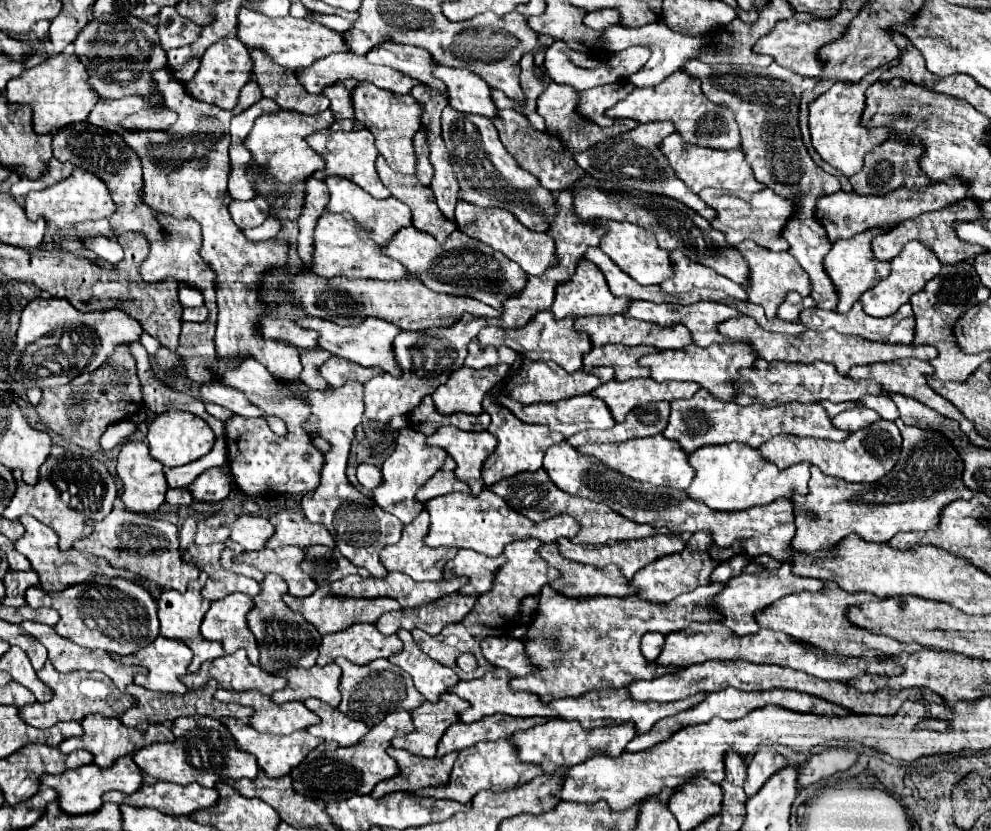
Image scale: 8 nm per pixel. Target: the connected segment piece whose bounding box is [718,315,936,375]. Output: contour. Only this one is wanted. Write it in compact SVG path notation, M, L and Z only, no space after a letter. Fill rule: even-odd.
M732 317L726 319L718 325L718 331L724 337L730 339L738 339L738 341L746 341L750 345L750 349L766 359L766 361L788 361L788 363L814 363L814 361L826 361L832 363L836 367L838 373L846 375L850 367L854 365L868 365L868 363L876 363L876 361L896 361L896 359L908 359L908 357L916 357L922 361L930 361L936 357L936 349L934 347L914 347L914 345L886 345L886 343L876 343L876 341L868 341L862 339L860 335L842 335L834 329L828 329L824 333L818 331L810 331L806 329L800 335L782 335L782 333L770 333L764 331L752 317Z

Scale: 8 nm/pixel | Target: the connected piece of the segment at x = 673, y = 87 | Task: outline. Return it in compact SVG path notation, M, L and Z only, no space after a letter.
M676 71L666 77L662 83L646 89L634 89L624 101L606 111L608 117L614 119L634 119L638 123L654 123L654 121L670 121L676 127L676 133L692 145L710 147L730 151L738 147L740 135L734 115L726 107L718 107L706 97L702 97L700 81L692 81L684 71Z

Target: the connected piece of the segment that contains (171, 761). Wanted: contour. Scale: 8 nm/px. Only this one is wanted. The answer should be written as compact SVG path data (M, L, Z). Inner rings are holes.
M178 717L170 731L174 733L174 741L170 743L154 743L150 747L134 751L132 759L138 769L158 781L170 781L178 785L198 783L202 787L214 787L216 781L226 777L254 779L258 773L258 765L250 753L242 753L234 749L234 741L230 741L230 733L222 729L222 723L212 717Z

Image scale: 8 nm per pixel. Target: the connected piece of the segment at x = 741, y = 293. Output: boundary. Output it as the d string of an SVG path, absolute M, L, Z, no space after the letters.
M670 251L670 259L674 263L674 275L664 283L660 283L660 287L666 293L686 293L698 287L710 287L710 289L722 289L726 295L738 301L746 301L746 291L738 283L714 273L712 269L700 263L690 261L686 255L678 251Z

